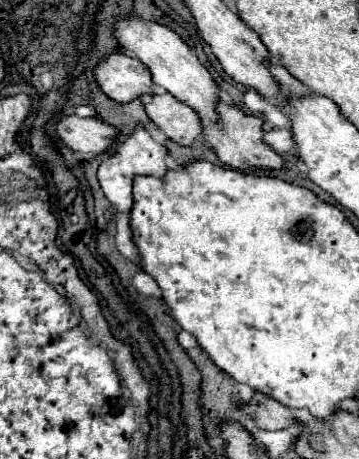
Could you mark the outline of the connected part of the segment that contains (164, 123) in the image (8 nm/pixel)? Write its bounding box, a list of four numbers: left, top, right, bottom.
[145,94,203,146]

